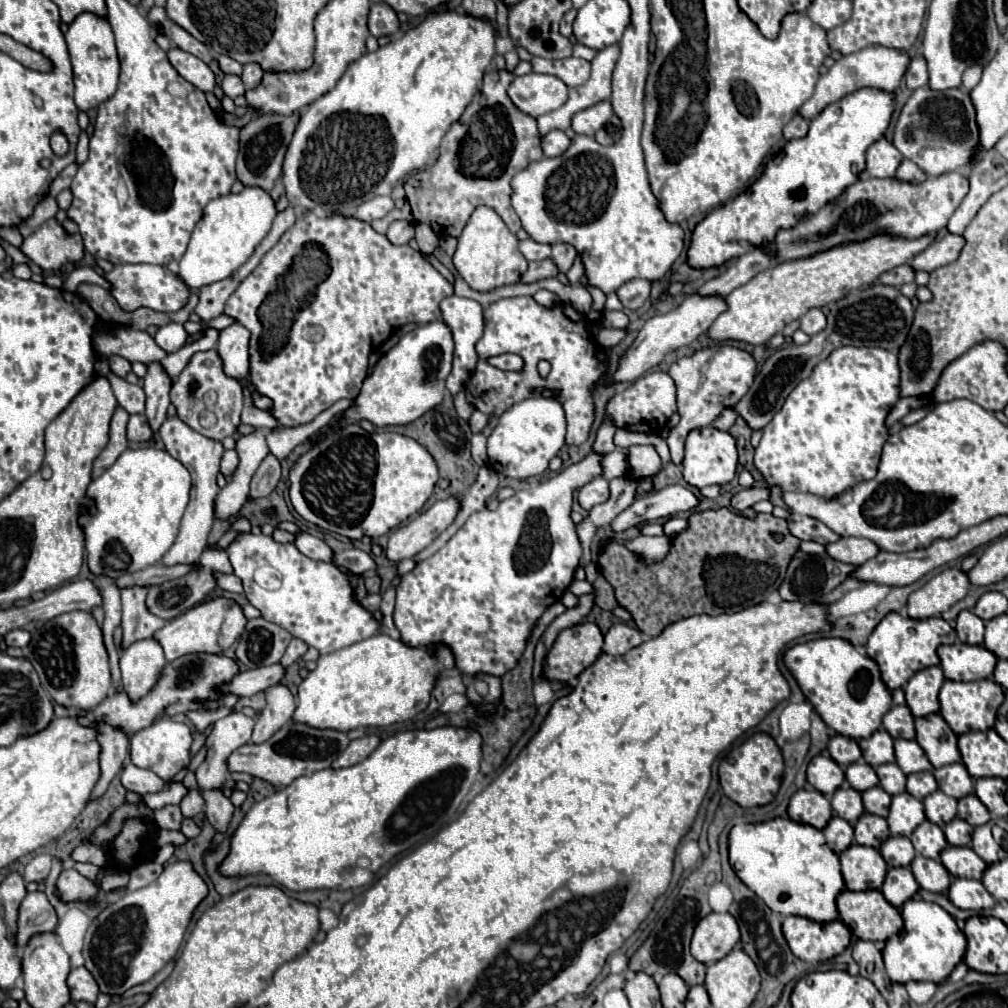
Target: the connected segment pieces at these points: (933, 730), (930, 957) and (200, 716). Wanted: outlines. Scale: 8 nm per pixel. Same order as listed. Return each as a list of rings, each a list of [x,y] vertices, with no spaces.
[[[939,713],[915,719],[915,731],[917,731],[915,739],[923,747],[933,767],[961,761],[957,749],[957,735],[951,731],[951,727]]]
[[[909,899],[901,907],[901,915],[905,927],[899,935],[899,941],[887,941],[883,949],[889,979],[895,983],[909,983],[909,981],[943,983],[955,969],[955,965],[963,961],[967,945],[963,931],[957,927],[955,919],[945,909],[941,909],[937,903],[929,903],[923,899],[921,901]]]
[[[223,707],[217,710],[211,710],[208,712],[190,711],[186,713],[188,719],[192,722],[192,725],[197,733],[201,733],[209,725],[215,723],[217,720],[228,716],[234,712],[233,708]]]

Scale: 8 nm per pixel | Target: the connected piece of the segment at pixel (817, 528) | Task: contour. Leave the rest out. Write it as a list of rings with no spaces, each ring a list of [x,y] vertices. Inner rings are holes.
[[[791,513],[791,517],[787,519],[789,523],[789,531],[799,537],[801,541],[817,541],[817,543],[835,543],[839,541],[841,537],[835,535],[835,531],[831,531],[825,523],[813,519],[813,517],[807,517],[807,515],[797,515],[797,513]]]

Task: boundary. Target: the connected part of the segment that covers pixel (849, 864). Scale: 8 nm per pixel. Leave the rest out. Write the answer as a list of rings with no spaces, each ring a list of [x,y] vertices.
[[[853,843],[841,853],[841,871],[845,887],[851,891],[881,889],[887,875],[887,863],[873,847]]]

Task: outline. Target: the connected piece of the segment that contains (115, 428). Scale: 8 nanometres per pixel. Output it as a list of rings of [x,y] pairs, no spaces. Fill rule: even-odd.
[[[119,407],[119,409],[115,411],[113,419],[111,419],[109,443],[107,443],[107,447],[101,451],[101,455],[95,459],[93,477],[99,477],[103,471],[107,471],[107,467],[111,467],[111,463],[115,463],[115,459],[129,447],[129,441],[127,441],[127,421],[129,421],[127,411],[123,411],[123,409]]]

